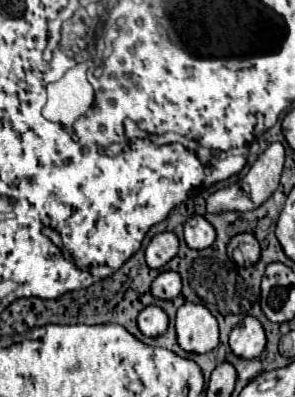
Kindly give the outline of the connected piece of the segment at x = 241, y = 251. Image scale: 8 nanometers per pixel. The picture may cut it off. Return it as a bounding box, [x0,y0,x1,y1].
[229,233,261,267]

